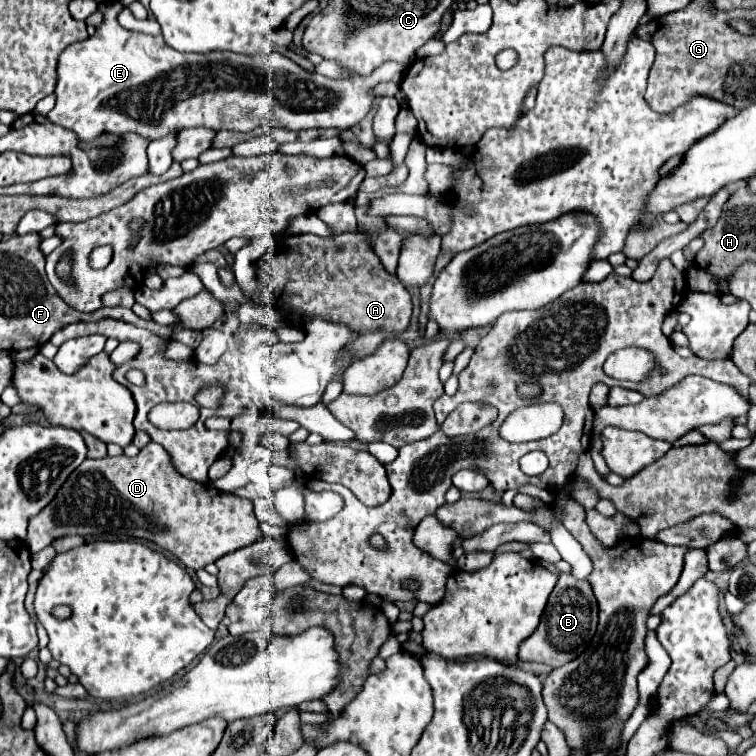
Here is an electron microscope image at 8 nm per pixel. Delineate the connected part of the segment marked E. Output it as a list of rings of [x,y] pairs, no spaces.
[[[112,1],[112,3],[102,3],[100,11],[104,13],[104,23],[96,27],[96,35],[80,41],[80,43],[72,43],[68,45],[68,49],[62,51],[60,59],[58,59],[58,83],[56,83],[56,105],[54,109],[50,111],[50,121],[54,125],[60,125],[72,133],[76,133],[78,141],[94,141],[98,135],[102,133],[114,133],[114,135],[124,135],[124,133],[136,133],[140,137],[146,137],[150,141],[154,139],[162,139],[166,137],[168,133],[178,133],[182,129],[190,129],[190,127],[206,127],[206,129],[212,129],[212,131],[222,131],[222,129],[228,129],[228,131],[252,131],[256,127],[262,127],[262,125],[270,125],[270,127],[280,127],[280,129],[290,129],[290,131],[302,131],[302,129],[316,129],[316,127],[340,127],[340,129],[348,129],[348,127],[354,127],[356,123],[360,123],[366,113],[370,111],[370,105],[372,105],[372,95],[370,95],[370,89],[374,85],[378,85],[380,81],[396,81],[400,83],[402,81],[402,75],[404,75],[404,65],[396,63],[396,61],[388,61],[384,65],[380,65],[374,73],[370,73],[368,77],[352,77],[352,79],[342,79],[342,81],[336,81],[336,79],[330,79],[330,77],[324,77],[324,75],[318,75],[318,73],[310,73],[310,71],[304,71],[300,65],[296,65],[292,59],[276,53],[276,51],[270,51],[270,53],[262,53],[262,55],[242,55],[242,53],[234,53],[234,51],[210,51],[210,53],[176,53],[176,49],[172,49],[170,45],[166,45],[164,37],[162,35],[146,35],[146,33],[138,33],[138,31],[128,31],[124,27],[120,27],[117,21],[117,15],[122,9],[122,4],[119,1]]]

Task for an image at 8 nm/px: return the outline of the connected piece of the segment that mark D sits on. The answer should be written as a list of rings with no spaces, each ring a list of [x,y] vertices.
[[[152,441],[146,447],[142,447],[136,457],[86,459],[60,487],[56,497],[36,517],[30,517],[26,543],[30,547],[30,553],[36,553],[50,545],[56,537],[64,535],[82,535],[98,539],[146,539],[170,551],[188,569],[194,571],[204,569],[208,563],[214,563],[220,557],[236,549],[248,547],[264,537],[260,521],[256,519],[252,503],[248,499],[180,477],[180,473],[172,469],[168,453]]]

